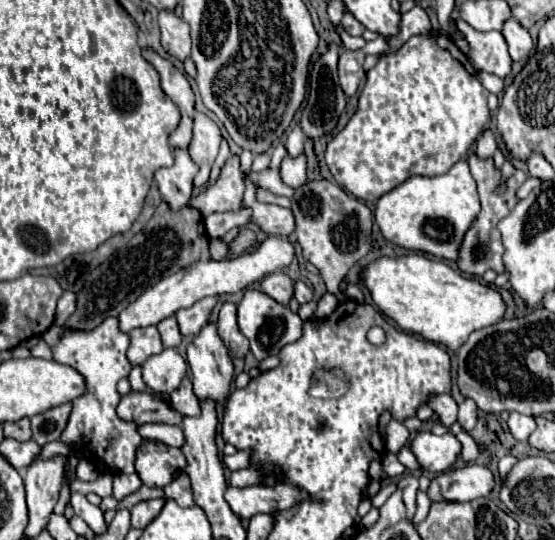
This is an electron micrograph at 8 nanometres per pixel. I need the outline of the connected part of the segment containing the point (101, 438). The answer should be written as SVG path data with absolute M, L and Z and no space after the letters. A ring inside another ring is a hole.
M110 318L104 320L90 332L62 328L52 324L44 334L42 340L50 346L54 360L66 366L72 366L84 376L86 392L74 400L74 410L70 414L68 426L62 432L60 440L72 446L86 448L86 458L94 462L98 468L114 466L116 472L134 472L134 452L140 444L140 436L136 426L124 422L116 414L116 406L120 402L120 394L116 390L118 380L126 378L132 370L132 364L126 360L126 350L130 346L130 336L126 332L118 332L118 320ZM80 436L88 438L88 444L80 444Z

